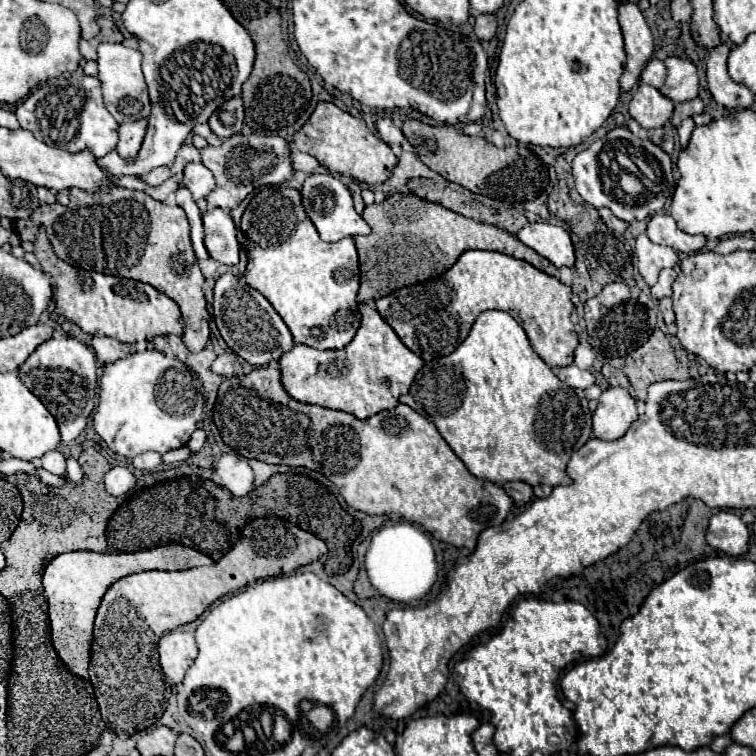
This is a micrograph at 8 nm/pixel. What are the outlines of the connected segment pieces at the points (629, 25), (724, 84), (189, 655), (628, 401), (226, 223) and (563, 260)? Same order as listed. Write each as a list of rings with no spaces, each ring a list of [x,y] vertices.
[[[623,2],[619,6],[619,22],[621,22],[623,38],[625,38],[625,52],[627,52],[625,72],[619,80],[621,90],[625,92],[639,82],[639,76],[645,64],[649,62],[653,54],[653,36],[637,4]]]
[[[721,42],[715,48],[709,48],[707,54],[707,82],[709,92],[713,100],[725,108],[751,108],[755,94],[741,86],[741,82],[733,82],[733,78],[727,72],[727,56],[729,56],[729,44]]]
[[[171,630],[159,638],[159,662],[171,686],[183,682],[183,676],[195,662],[195,658],[197,658],[197,646],[193,634]]]
[[[607,388],[599,396],[599,406],[593,414],[593,436],[603,440],[619,440],[627,434],[637,416],[637,400],[627,388]]]
[[[211,208],[203,214],[205,226],[205,246],[211,258],[221,264],[239,264],[239,242],[235,224],[229,212],[221,208]]]
[[[533,222],[523,226],[517,232],[517,238],[533,248],[537,254],[547,258],[557,268],[573,268],[575,264],[575,252],[571,236],[565,228],[553,226],[549,222]]]

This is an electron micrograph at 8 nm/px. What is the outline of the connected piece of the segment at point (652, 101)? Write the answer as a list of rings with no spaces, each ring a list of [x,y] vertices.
[[[639,84],[629,104],[629,114],[643,128],[659,128],[665,126],[673,116],[673,100],[665,98],[657,88],[649,84]]]

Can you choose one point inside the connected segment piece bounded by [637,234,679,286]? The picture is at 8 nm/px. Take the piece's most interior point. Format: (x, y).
(652, 258)

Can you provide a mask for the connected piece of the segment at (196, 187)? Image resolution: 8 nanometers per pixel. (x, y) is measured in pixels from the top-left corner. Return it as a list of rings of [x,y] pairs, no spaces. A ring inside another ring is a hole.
[[[191,162],[185,166],[181,186],[193,194],[193,200],[199,200],[207,198],[207,194],[215,188],[215,180],[209,168],[205,168],[201,162]]]

